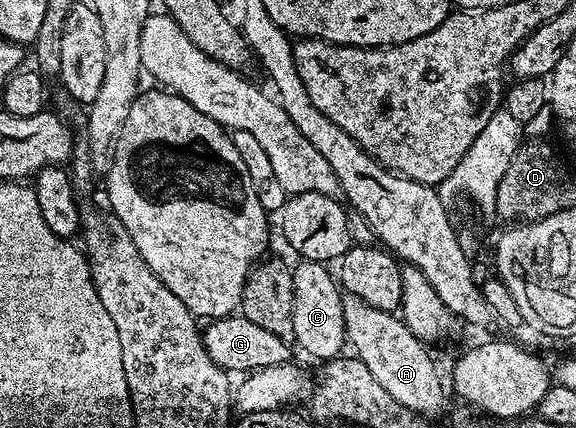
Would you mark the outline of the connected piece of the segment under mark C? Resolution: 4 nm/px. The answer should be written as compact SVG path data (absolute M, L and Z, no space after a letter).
M300 260L294 266L295 302L293 303L293 341L300 345L311 357L319 357L320 362L330 361L340 356L345 349L347 332L343 326L343 298L340 286L326 264L322 261Z

